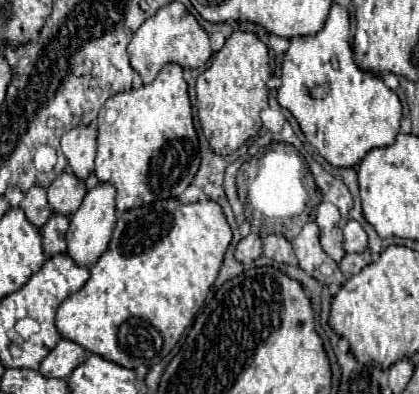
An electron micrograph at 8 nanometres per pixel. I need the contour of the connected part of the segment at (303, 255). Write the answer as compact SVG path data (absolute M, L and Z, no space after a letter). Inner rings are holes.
M315 222L303 226L299 236L293 240L293 252L299 268L305 270L309 276L323 282L325 286L331 286L335 282L339 284L337 262L333 262L333 258L323 252L319 244L319 228Z

